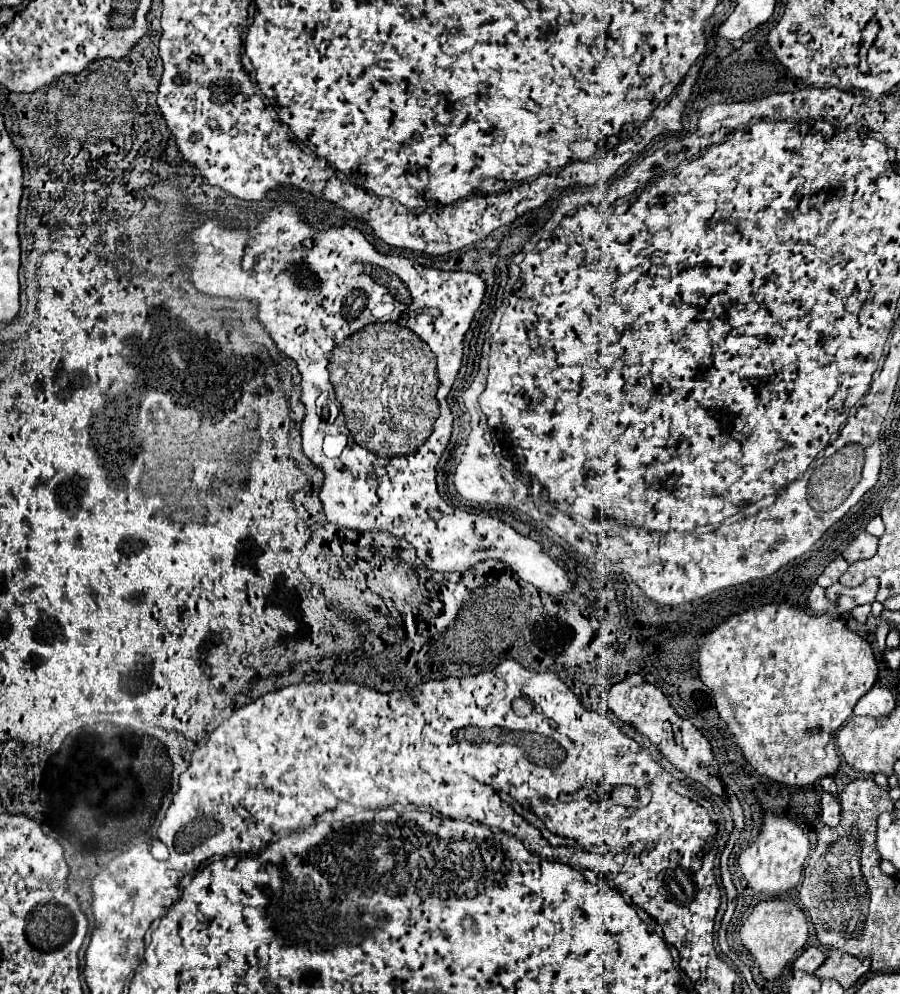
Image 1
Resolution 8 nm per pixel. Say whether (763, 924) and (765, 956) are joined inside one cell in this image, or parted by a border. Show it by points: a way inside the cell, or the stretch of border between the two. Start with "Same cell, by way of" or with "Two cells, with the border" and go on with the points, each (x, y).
Same cell, by way of (759, 941)

